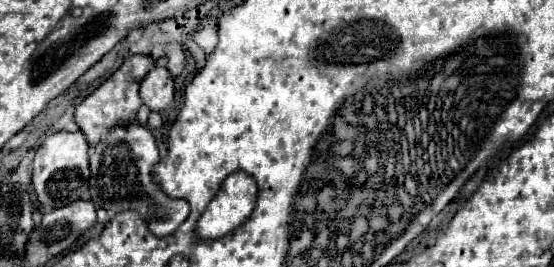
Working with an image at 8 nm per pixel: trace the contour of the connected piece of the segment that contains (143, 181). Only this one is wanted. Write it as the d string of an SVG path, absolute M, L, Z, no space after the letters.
M125 125L115 127L99 141L91 155L91 179L89 197L97 207L103 207L111 217L117 213L133 211L145 219L149 231L155 237L167 237L187 219L189 203L185 199L175 199L163 193L163 189L153 181L153 167L159 163L159 151L155 137L147 127Z

